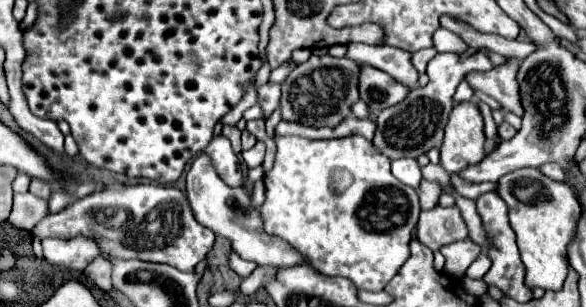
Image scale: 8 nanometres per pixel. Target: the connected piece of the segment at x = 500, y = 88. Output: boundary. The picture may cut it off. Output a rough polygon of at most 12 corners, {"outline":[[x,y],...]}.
{"outline":[[511,56],[489,72],[471,72],[471,88],[493,96],[523,118],[517,70]]}

